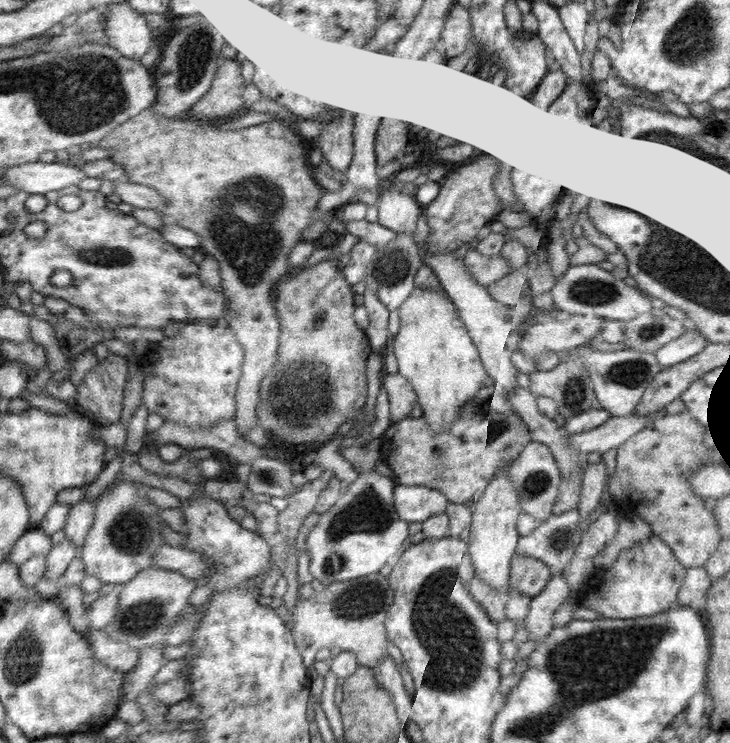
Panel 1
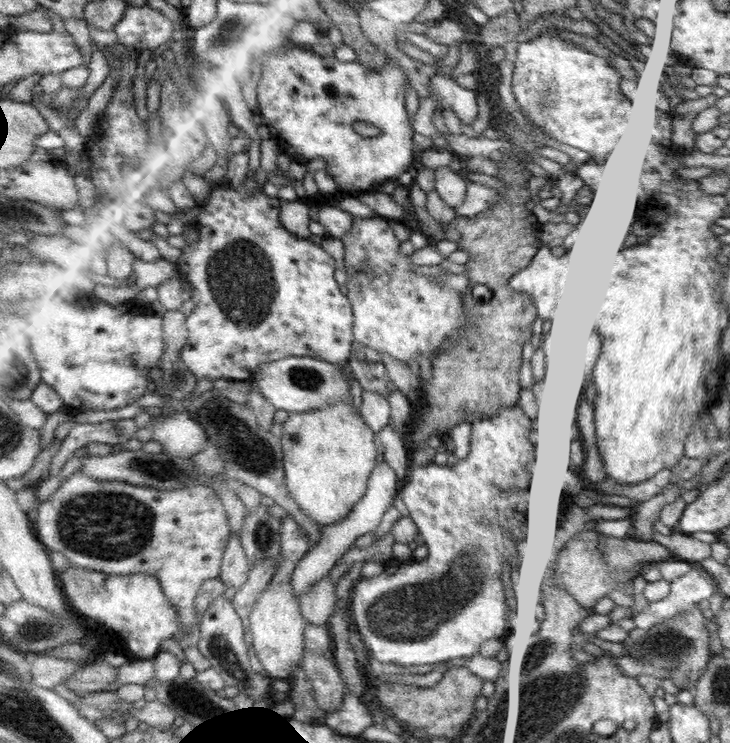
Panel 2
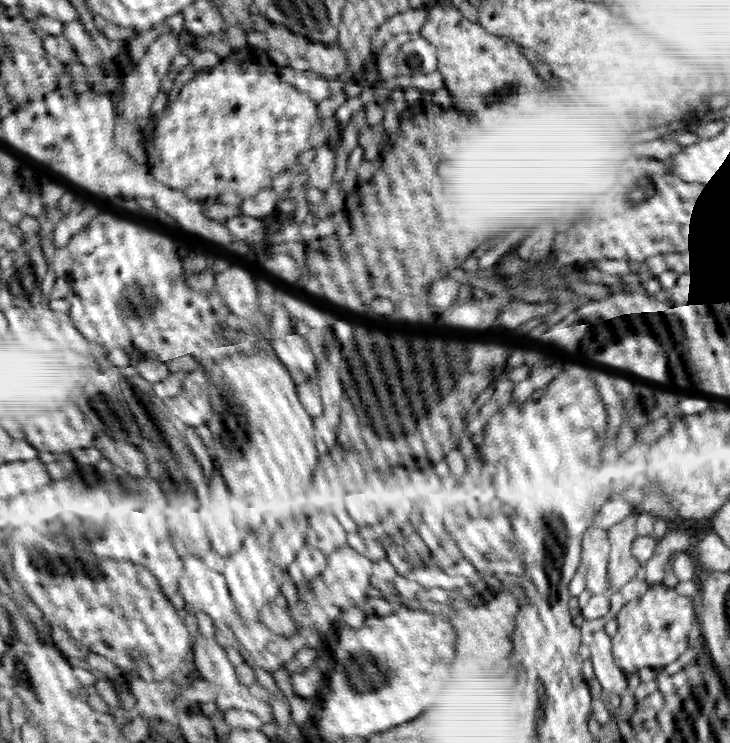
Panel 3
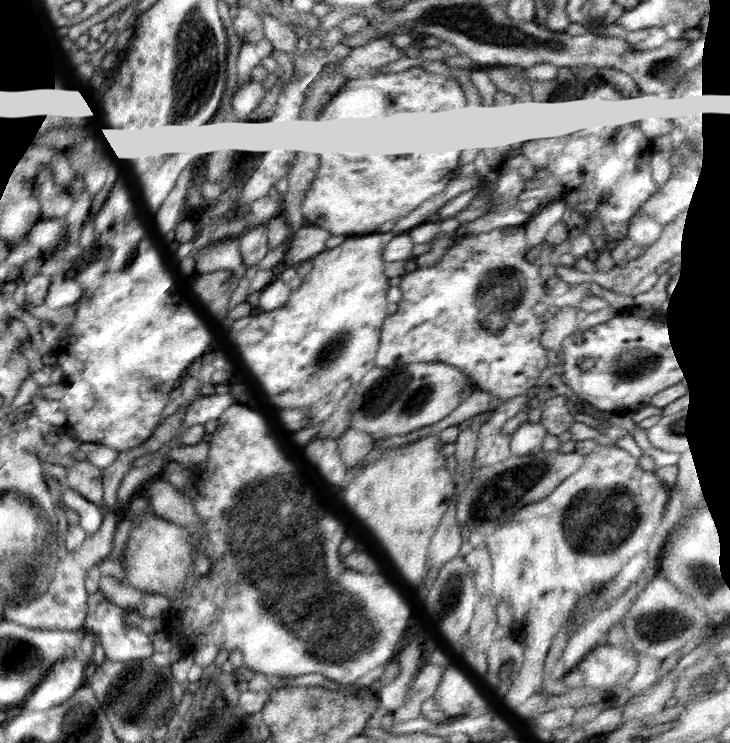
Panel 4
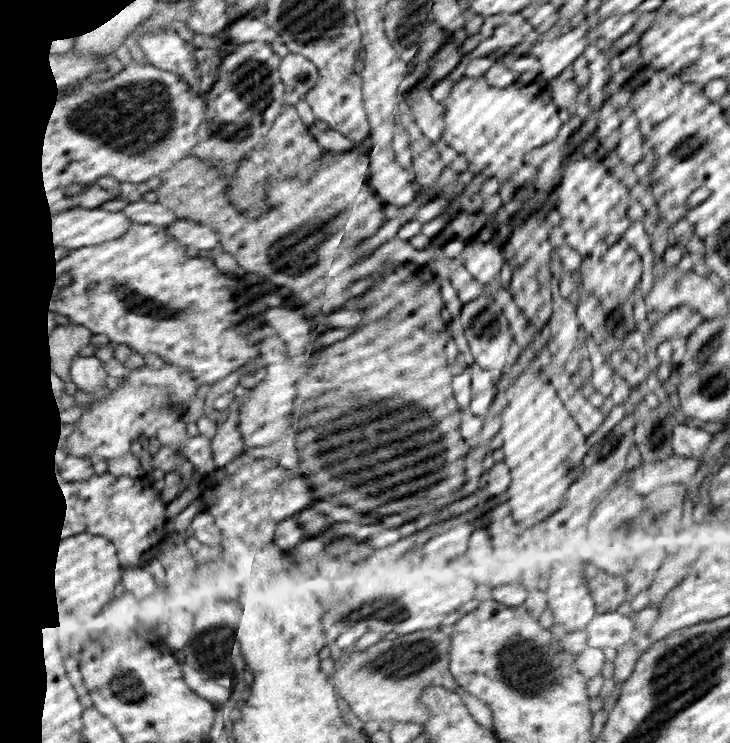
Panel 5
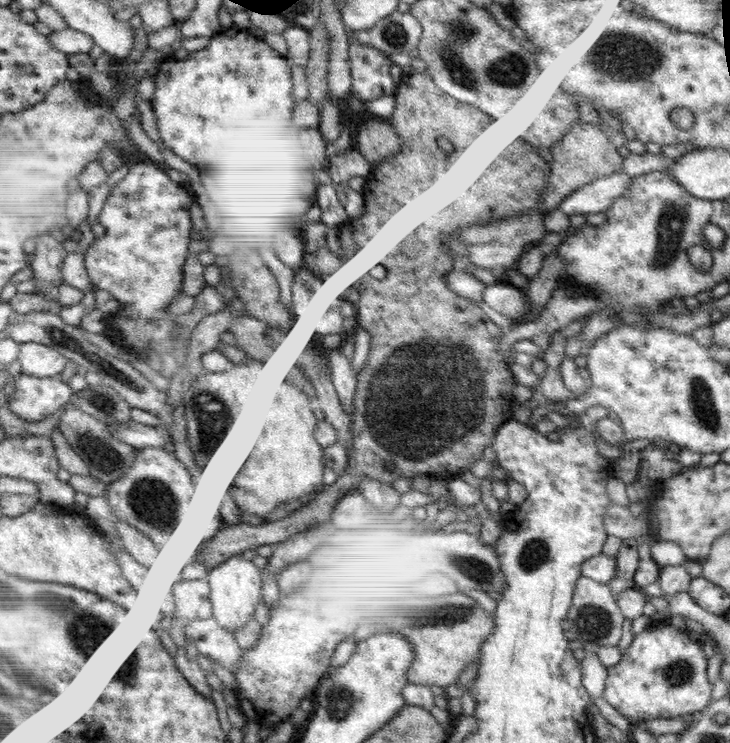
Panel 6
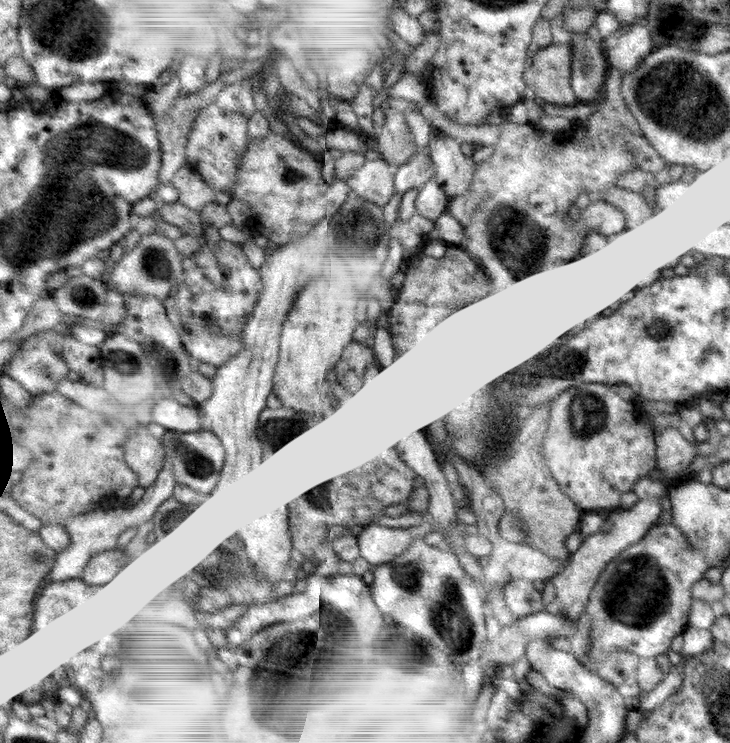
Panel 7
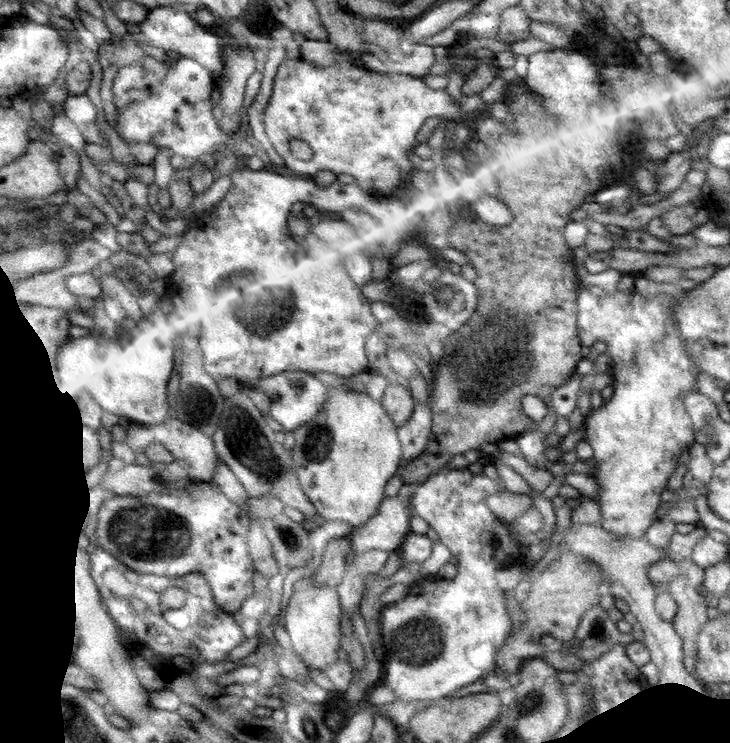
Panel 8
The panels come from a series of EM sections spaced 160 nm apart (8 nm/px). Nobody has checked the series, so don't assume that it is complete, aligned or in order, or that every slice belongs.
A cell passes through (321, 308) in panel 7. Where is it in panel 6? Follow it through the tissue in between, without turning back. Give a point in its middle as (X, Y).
(264, 450)

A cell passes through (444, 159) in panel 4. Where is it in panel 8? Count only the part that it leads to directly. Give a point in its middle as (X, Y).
(359, 123)

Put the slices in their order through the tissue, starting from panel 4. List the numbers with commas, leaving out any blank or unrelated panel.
4, 2, 8, 3, 6, 5, 1, 7

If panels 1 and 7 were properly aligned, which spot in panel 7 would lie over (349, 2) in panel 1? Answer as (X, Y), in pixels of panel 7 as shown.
(467, 44)

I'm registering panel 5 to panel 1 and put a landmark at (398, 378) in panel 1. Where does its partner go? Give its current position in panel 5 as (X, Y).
(498, 447)

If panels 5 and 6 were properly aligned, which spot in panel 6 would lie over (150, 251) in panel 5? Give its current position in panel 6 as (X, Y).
(627, 214)

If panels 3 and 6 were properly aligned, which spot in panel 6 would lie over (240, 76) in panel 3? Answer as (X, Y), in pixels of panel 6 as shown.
(233, 61)

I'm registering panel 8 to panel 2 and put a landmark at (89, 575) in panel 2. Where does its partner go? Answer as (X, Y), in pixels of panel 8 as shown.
(132, 581)

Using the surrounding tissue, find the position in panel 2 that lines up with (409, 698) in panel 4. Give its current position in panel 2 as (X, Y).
(343, 669)

